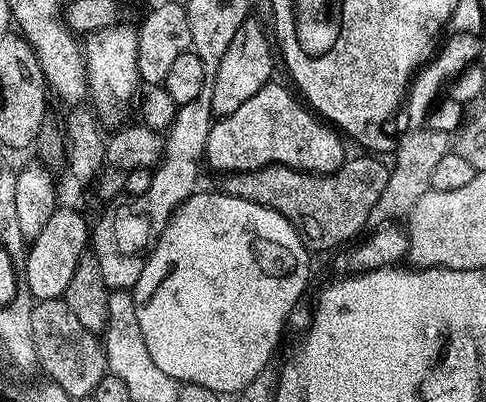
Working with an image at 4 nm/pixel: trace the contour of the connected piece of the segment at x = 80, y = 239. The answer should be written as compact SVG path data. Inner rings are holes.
M57 206L50 221L46 221L46 226L42 228L42 233L35 235L27 248L23 274L29 282L32 298L36 301L61 298L66 285L70 285L70 277L74 277L74 269L78 269L78 261L89 247L90 223L84 220L83 213L72 207Z

